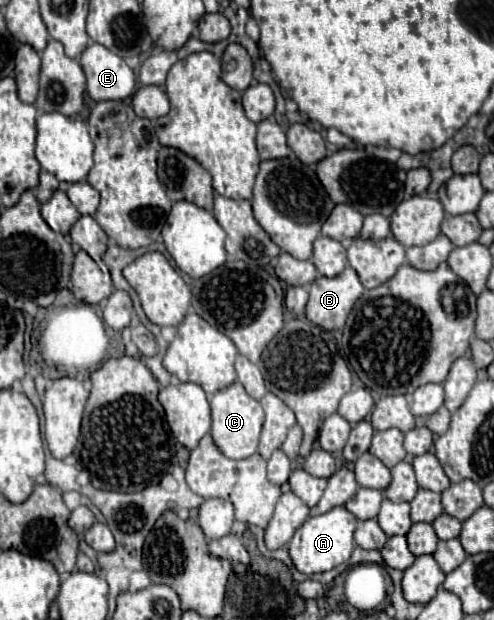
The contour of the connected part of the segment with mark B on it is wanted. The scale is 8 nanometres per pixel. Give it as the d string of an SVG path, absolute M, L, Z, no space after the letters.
M345 267L341 275L331 279L317 277L309 285L307 319L327 331L343 329L347 315L361 293L363 285L357 273L353 273L353 267Z

